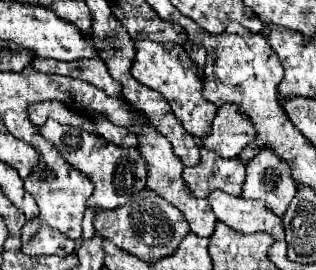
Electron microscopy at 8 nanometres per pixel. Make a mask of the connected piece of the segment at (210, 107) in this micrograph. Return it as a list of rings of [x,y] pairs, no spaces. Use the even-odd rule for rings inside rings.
[[[136,40],[134,46],[136,46],[136,56],[134,56],[130,74],[136,80],[140,80],[140,84],[160,92],[168,100],[174,116],[180,120],[180,124],[188,134],[196,138],[206,136],[216,116],[216,106],[208,100],[202,100],[204,84],[196,80],[196,64],[188,60],[188,54],[184,52],[184,48],[180,44],[156,44],[152,40]]]

